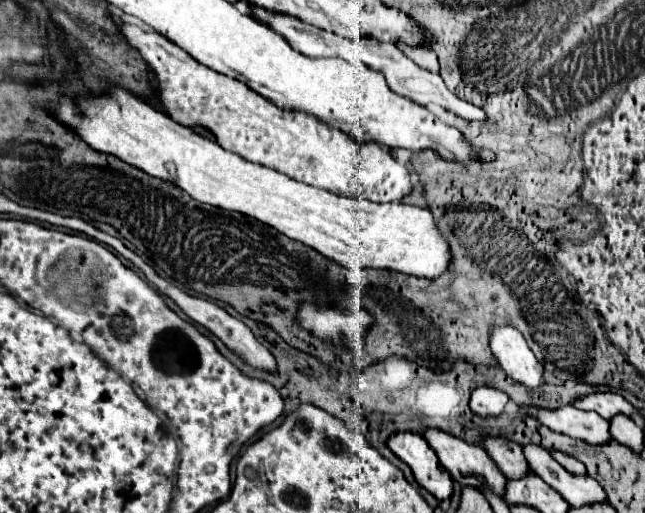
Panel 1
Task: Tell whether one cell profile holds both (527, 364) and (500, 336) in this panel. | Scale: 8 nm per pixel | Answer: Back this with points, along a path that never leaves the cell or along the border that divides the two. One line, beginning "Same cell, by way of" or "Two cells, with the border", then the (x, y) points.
Same cell, by way of (515, 348)

